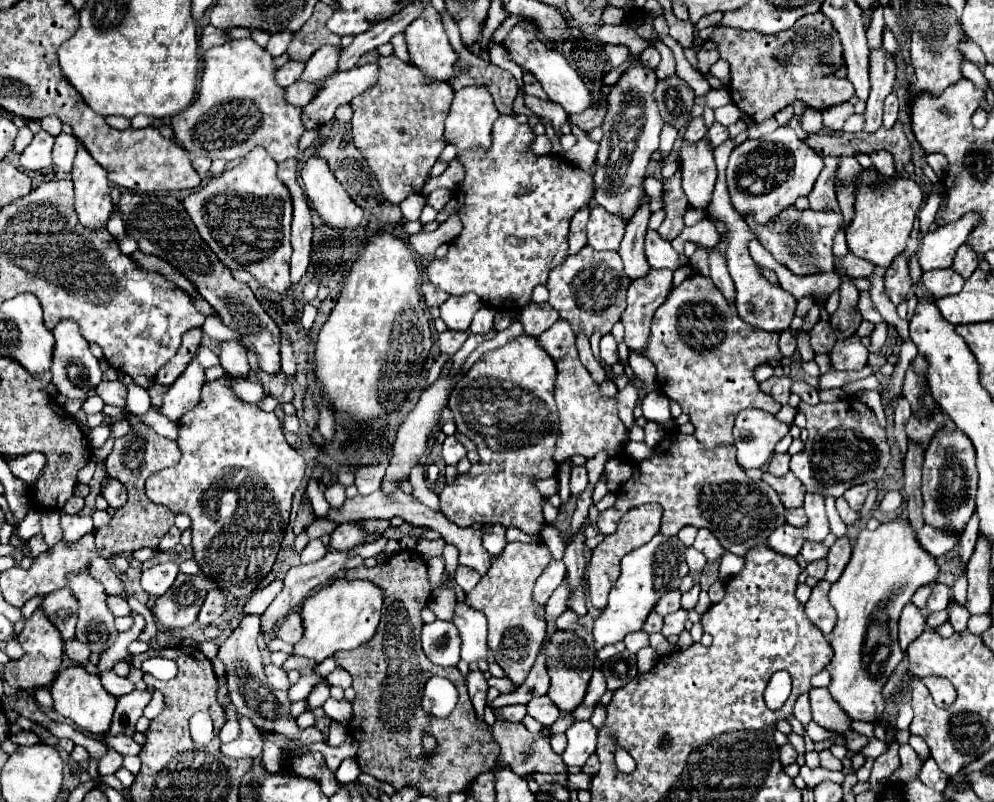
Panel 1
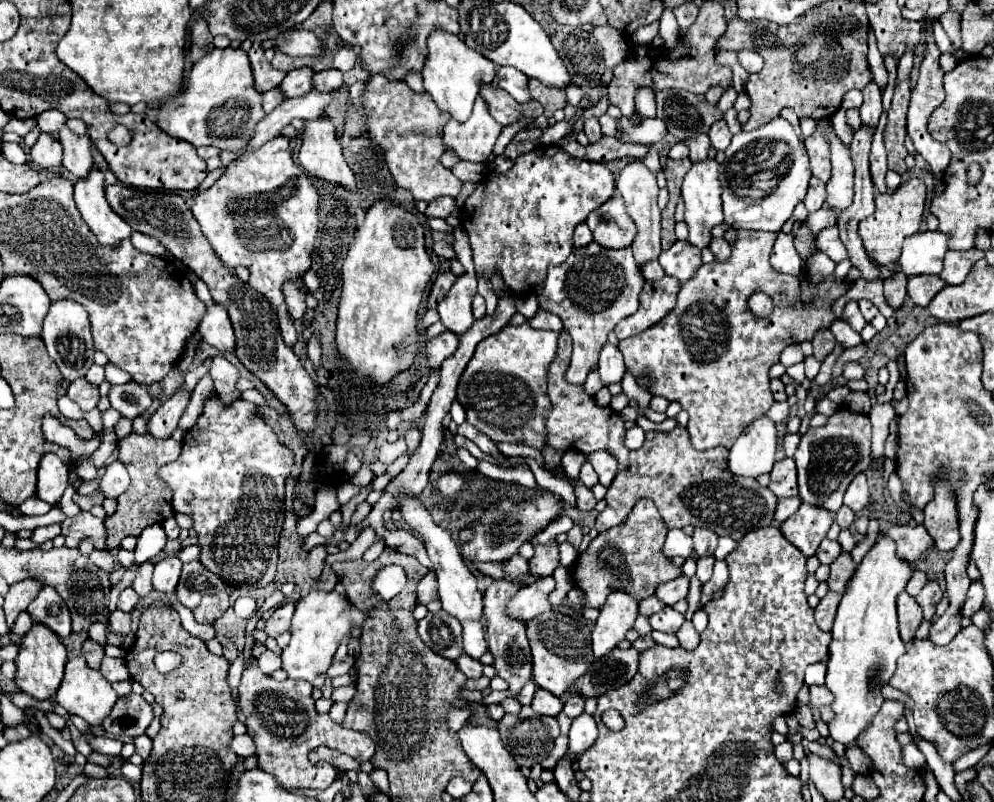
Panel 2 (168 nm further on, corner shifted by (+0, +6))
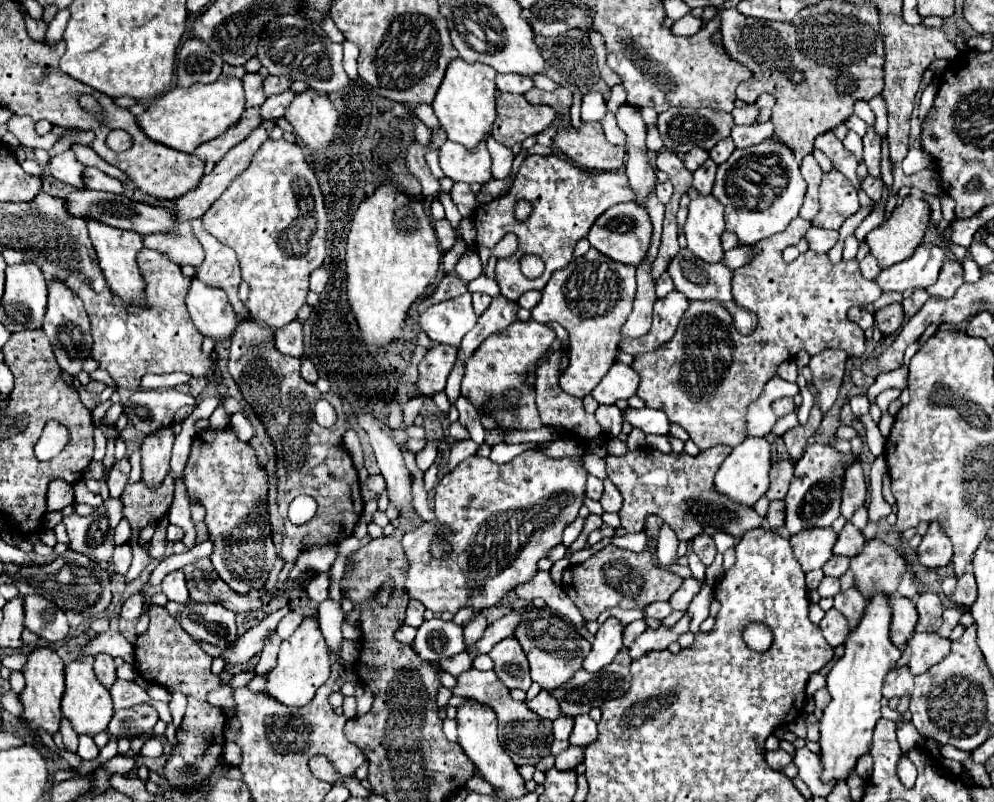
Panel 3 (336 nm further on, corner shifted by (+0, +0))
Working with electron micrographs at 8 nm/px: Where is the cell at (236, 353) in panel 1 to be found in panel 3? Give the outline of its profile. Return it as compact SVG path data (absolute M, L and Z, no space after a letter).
M194 278L186 306L200 334L216 342L228 340L232 336L236 328L236 314L226 298L226 292L206 286L204 282Z

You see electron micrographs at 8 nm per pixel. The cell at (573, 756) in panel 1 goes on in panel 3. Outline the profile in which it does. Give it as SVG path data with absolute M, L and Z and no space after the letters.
M588 714L576 716L576 724L574 724L574 730L570 734L570 746L586 748L594 740L596 740L596 722Z

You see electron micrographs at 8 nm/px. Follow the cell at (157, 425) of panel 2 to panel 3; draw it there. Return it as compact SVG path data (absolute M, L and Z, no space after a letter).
M162 428L154 436L146 436L142 442L142 480L148 486L158 486L170 470L170 454L174 444L174 428Z

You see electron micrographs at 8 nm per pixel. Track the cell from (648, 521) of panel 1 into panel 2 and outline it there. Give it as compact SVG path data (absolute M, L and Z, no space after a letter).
M642 500L636 502L628 522L594 538L588 550L580 554L572 564L570 576L574 588L584 594L584 604L588 608L602 608L608 594L614 590L624 590L636 600L642 600L652 596L660 584L682 576L682 568L662 554L666 532L668 526L658 514L658 508L650 500Z

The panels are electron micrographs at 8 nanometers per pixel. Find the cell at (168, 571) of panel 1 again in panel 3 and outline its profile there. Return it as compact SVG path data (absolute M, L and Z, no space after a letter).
M182 570L170 572L162 580L160 586L162 586L162 592L168 596L168 600L172 600L172 602L186 602L188 600L188 590L186 590L186 582L184 582L184 572Z

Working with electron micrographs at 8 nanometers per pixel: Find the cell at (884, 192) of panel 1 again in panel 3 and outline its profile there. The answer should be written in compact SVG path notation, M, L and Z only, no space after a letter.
M908 194L904 198L904 202L890 214L890 218L882 226L874 228L866 236L866 244L870 246L870 254L878 260L878 266L888 268L892 264L898 264L898 262L910 258L914 248L922 242L928 222L930 222L930 206L928 206L928 202L918 198L918 194Z

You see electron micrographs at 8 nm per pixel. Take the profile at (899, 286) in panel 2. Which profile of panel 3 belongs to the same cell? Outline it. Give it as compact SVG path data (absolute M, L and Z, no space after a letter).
M890 304L882 310L878 310L874 314L874 318L876 318L876 326L882 330L882 334L890 336L890 334L900 330L900 326L906 320L906 314L904 314L904 308L900 304Z

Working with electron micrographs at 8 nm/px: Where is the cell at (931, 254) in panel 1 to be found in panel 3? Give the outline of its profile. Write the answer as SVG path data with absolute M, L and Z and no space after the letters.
M920 244L914 254L890 268L884 268L876 278L882 290L914 290L928 288L938 280L944 264L944 250L934 244Z

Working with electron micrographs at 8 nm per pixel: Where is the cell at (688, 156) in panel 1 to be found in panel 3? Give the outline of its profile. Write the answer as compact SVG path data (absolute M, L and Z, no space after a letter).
M690 188L688 196L690 206L684 226L688 248L706 262L720 262L724 254L720 246L720 236L724 232L722 204L718 204L718 198L712 194L702 196L696 188Z

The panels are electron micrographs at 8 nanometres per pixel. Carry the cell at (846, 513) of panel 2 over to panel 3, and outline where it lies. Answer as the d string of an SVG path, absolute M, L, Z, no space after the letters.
M846 522L842 532L838 534L838 540L836 540L836 546L834 546L834 554L856 556L862 550L862 546L864 546L862 532L852 522Z

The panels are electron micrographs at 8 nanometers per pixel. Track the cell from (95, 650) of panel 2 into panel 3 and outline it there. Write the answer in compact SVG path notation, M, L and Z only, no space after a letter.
M108 654L94 656L94 672L106 688L110 688L116 682L116 666L114 666L112 656L108 656Z

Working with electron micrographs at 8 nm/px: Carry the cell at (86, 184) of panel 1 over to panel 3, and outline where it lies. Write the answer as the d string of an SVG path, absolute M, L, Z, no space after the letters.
M86 220L88 232L90 232L90 240L94 244L94 250L98 254L98 262L100 268L108 280L108 286L114 294L118 294L124 302L128 304L140 304L144 306L144 280L142 274L138 270L136 264L136 252L142 248L142 236L136 232L128 232L128 230L120 230L120 228L110 228L108 224L98 224L98 220Z

